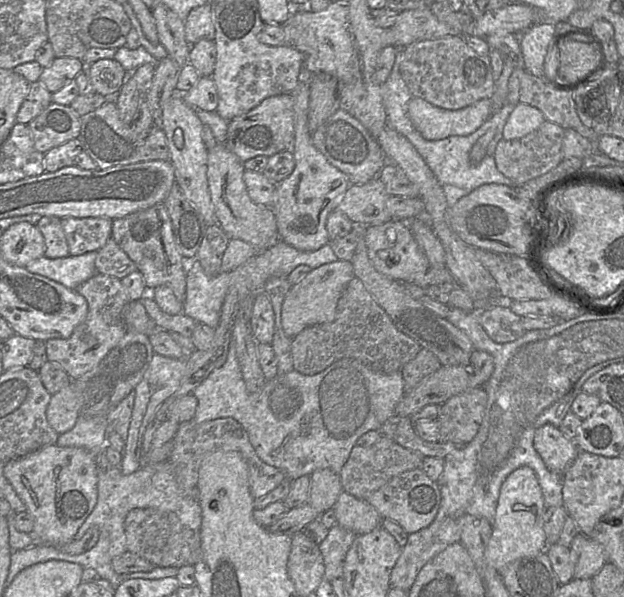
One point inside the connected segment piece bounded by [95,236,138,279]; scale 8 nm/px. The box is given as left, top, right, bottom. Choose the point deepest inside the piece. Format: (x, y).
(111, 260)

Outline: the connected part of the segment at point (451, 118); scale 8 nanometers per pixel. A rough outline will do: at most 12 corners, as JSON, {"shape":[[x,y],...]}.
{"shape":[[417,97],[407,106],[428,140],[470,135],[490,114],[487,98],[458,110]]}

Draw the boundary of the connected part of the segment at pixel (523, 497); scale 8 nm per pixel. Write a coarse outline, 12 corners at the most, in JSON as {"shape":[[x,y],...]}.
{"shape":[[533,469],[500,488],[487,561],[499,573],[545,552],[547,507]]}

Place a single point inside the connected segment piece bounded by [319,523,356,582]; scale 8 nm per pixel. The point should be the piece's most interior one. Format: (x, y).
(334, 547)

